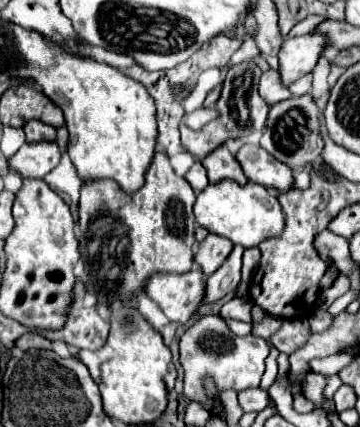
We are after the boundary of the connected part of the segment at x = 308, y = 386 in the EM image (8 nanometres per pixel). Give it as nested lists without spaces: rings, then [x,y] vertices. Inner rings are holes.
[[[311,374],[309,376],[309,382],[303,384],[303,394],[315,402],[315,408],[321,408],[323,402],[325,402],[325,396],[323,396],[323,390],[325,390],[325,384],[327,384],[327,378],[323,374]]]

